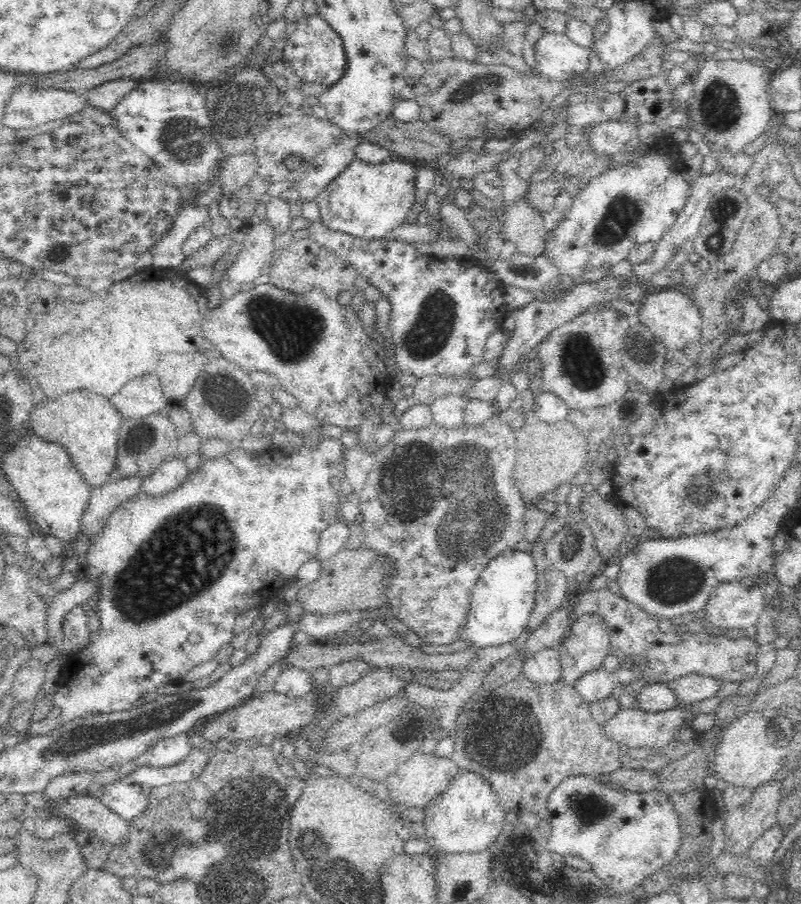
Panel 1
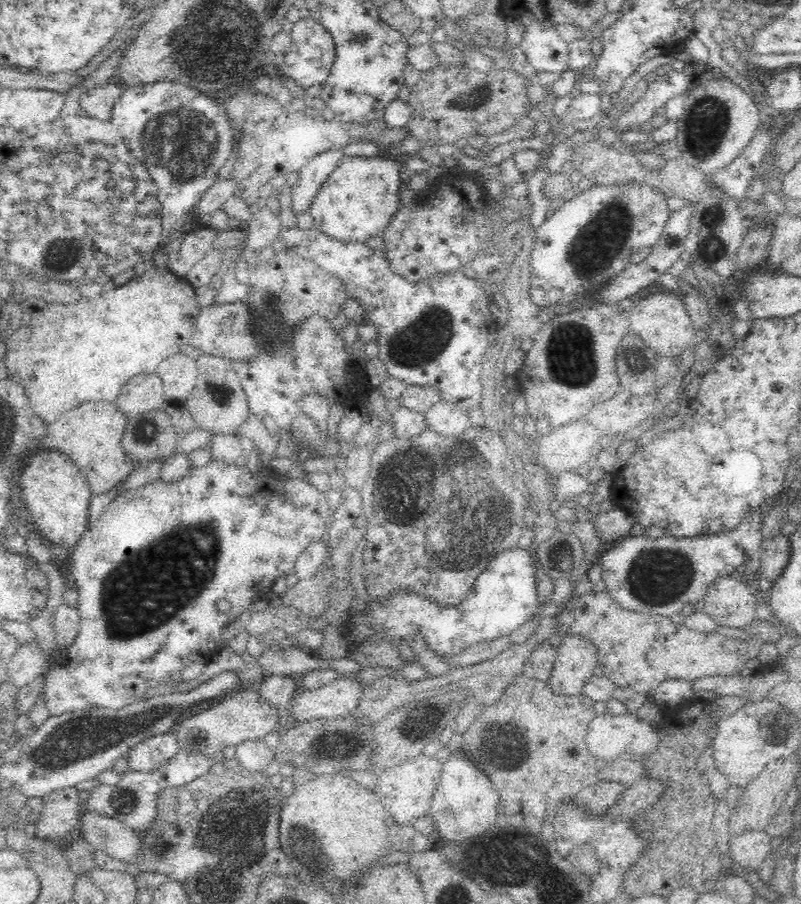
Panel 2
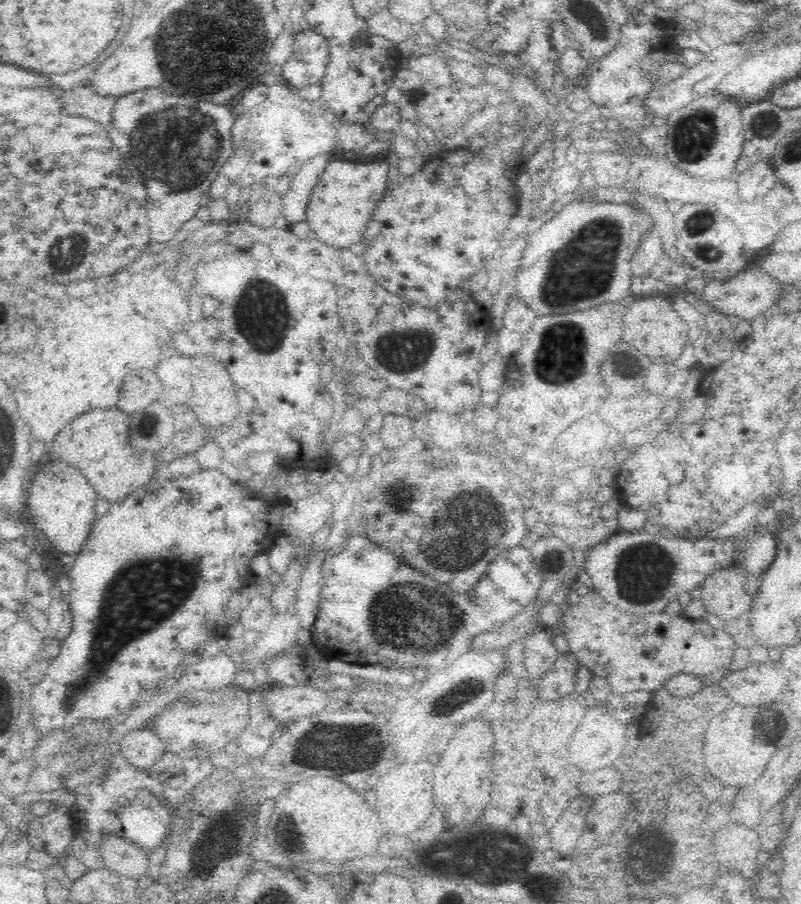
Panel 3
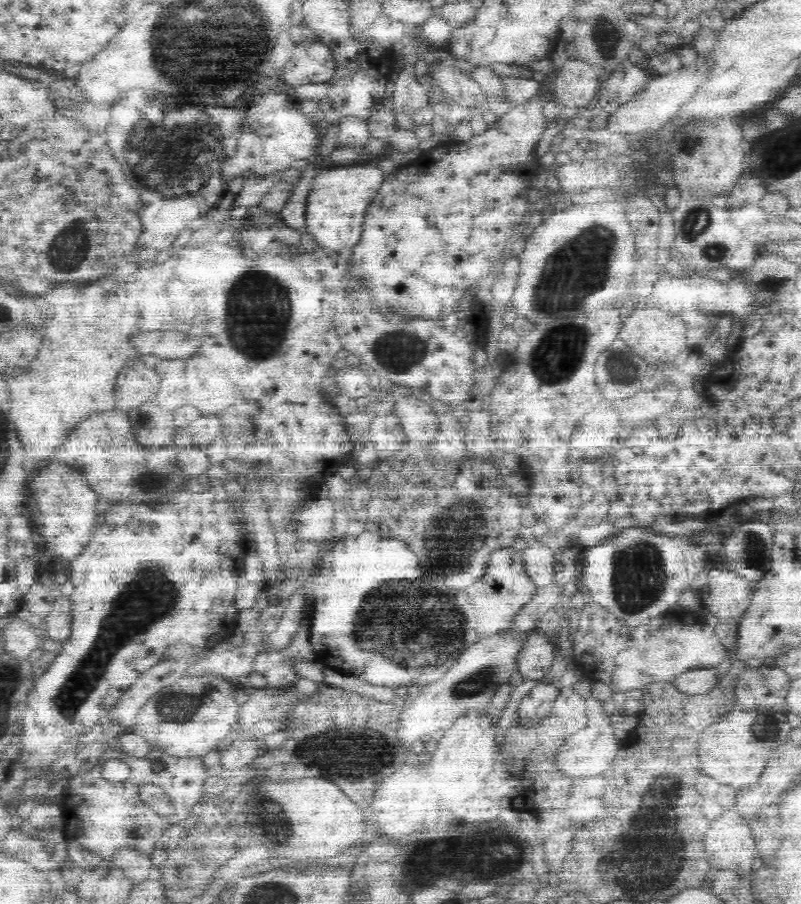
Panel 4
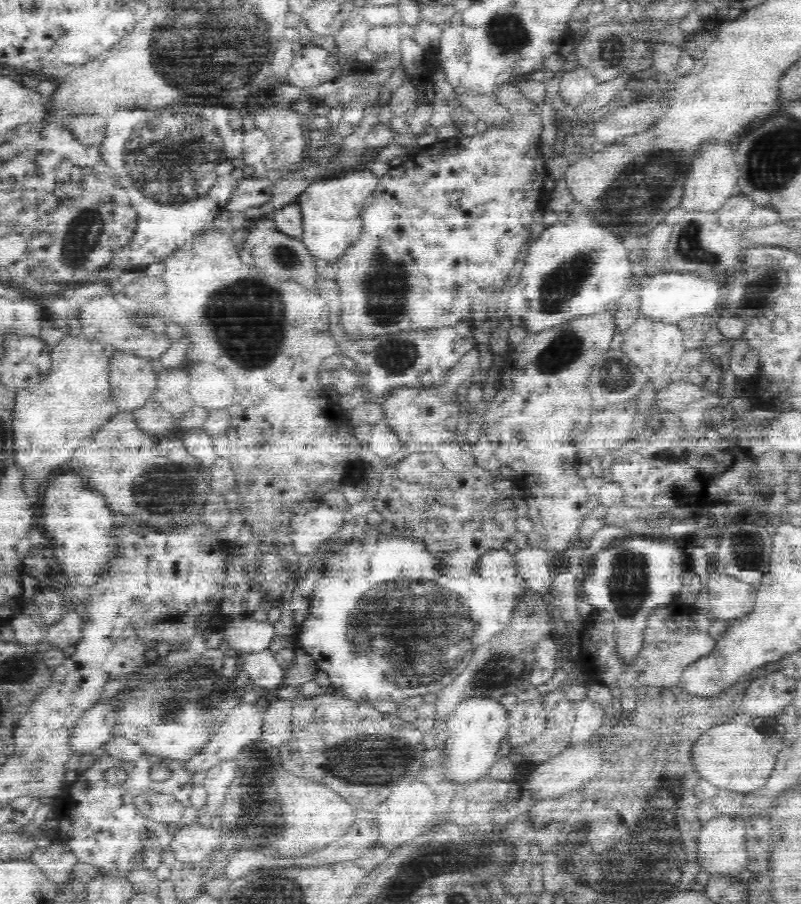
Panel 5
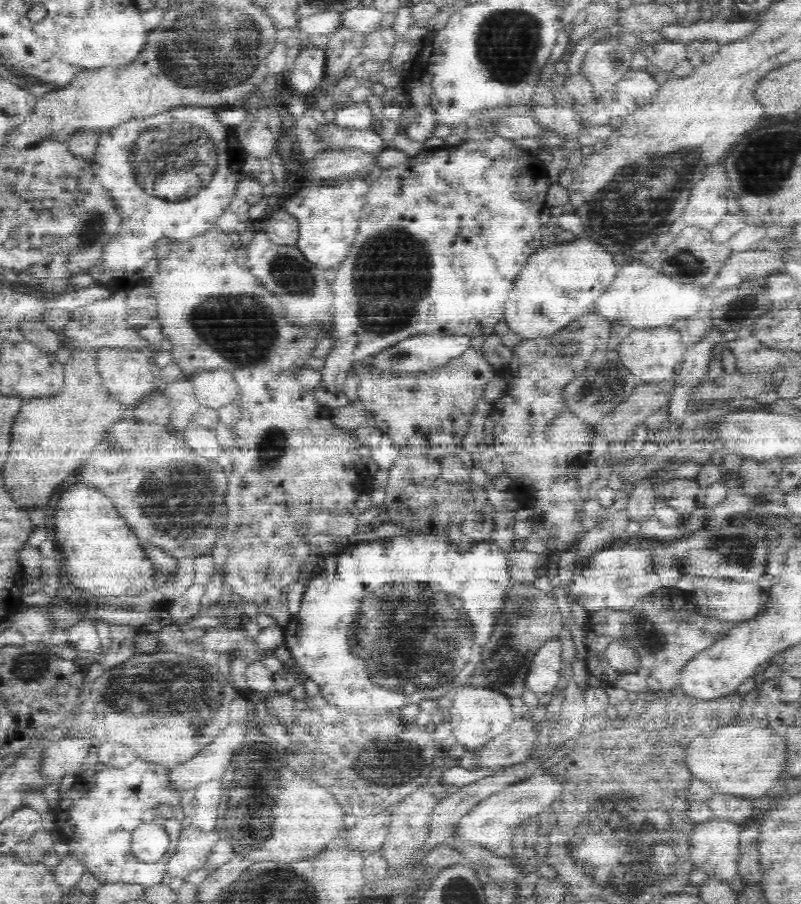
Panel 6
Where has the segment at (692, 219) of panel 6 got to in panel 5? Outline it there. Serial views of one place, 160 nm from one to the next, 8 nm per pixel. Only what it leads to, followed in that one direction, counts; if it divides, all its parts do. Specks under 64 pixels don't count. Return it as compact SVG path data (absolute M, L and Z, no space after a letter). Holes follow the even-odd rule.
M706 140L700 144L696 150L696 156L688 168L688 176L684 180L684 196L681 204L686 210L704 210L706 212L717 212L726 202L727 198L736 192L736 182L738 182L738 166L734 162L734 146L730 142L716 142L716 140Z

